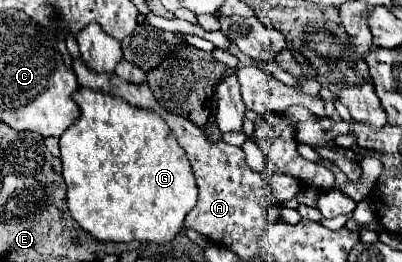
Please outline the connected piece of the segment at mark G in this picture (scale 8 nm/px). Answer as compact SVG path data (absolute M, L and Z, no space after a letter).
M80 87L72 93L80 107L80 117L60 137L60 159L68 185L68 207L82 229L100 241L140 241L166 243L182 229L182 221L198 199L198 187L186 153L162 117L150 109L134 107L122 97Z

